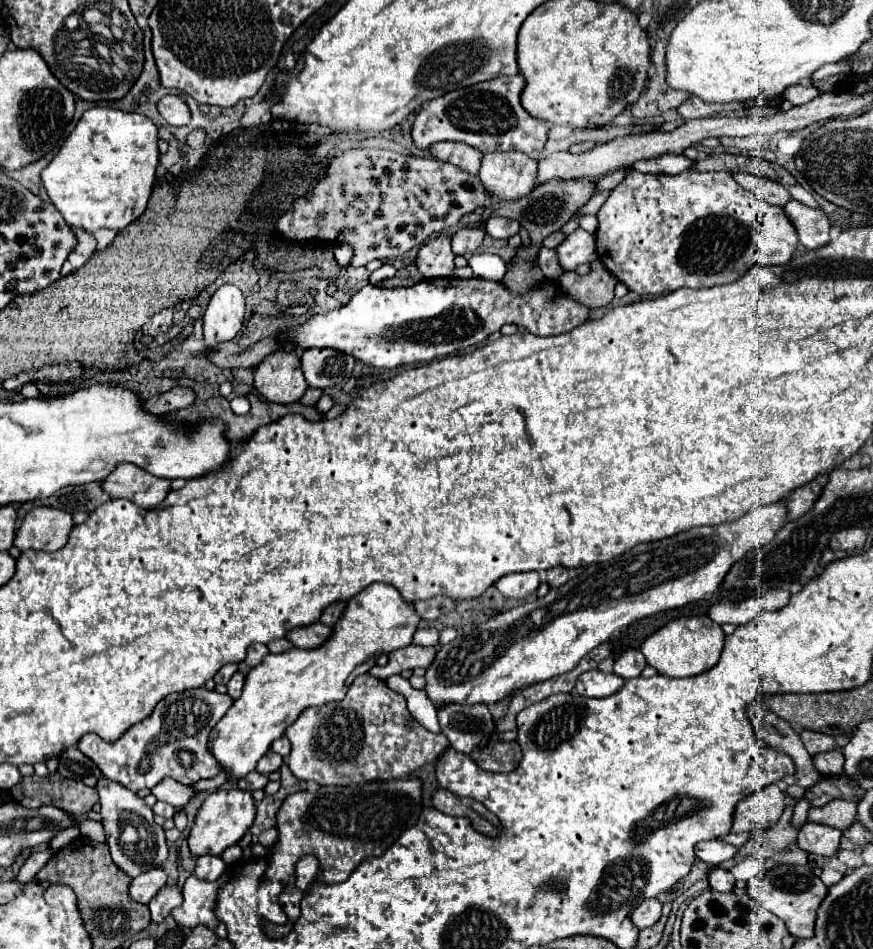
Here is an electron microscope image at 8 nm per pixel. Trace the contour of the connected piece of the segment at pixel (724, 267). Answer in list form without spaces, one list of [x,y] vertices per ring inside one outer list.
[[[631,170],[597,214],[597,254],[603,266],[635,294],[661,296],[679,288],[711,288],[737,282],[755,264],[779,266],[791,260],[797,232],[781,206],[773,206],[741,188],[729,172],[641,174]]]

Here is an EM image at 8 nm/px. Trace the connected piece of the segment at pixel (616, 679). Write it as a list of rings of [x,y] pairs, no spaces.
[[[589,670],[579,676],[577,680],[577,694],[587,698],[605,698],[621,690],[625,680],[617,674],[605,674],[601,670]]]

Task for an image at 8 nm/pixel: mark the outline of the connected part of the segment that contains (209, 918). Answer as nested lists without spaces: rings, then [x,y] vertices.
[[[225,870],[223,876],[215,882],[197,880],[189,876],[183,886],[183,904],[171,912],[175,922],[183,928],[195,928],[199,924],[209,926],[211,930],[217,928],[219,920],[215,914],[217,906],[217,892],[231,880],[231,872]]]

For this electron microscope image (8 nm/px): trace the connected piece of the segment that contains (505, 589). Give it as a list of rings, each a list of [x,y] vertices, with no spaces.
[[[523,572],[523,574],[507,574],[495,582],[497,590],[505,598],[527,598],[541,584],[539,572]]]

